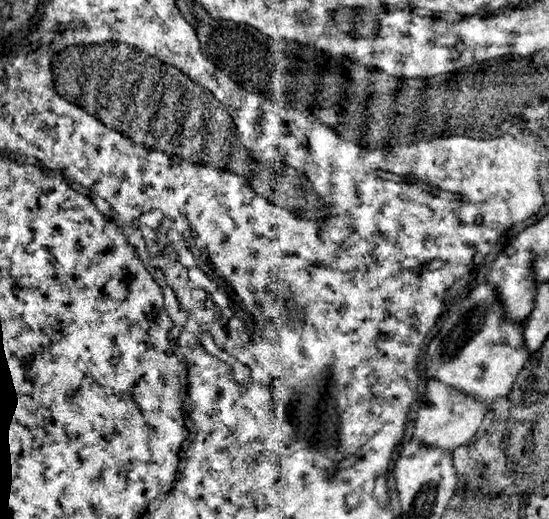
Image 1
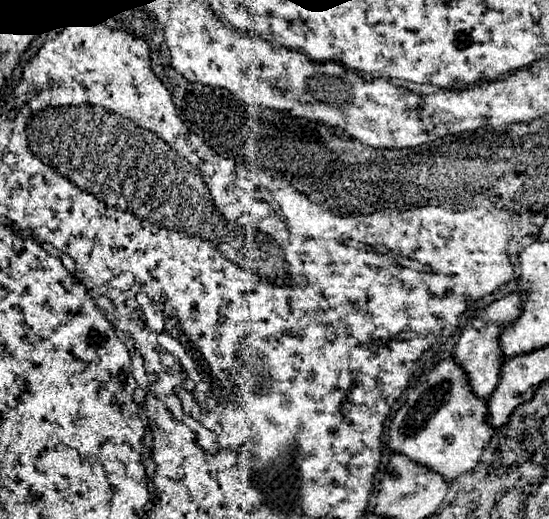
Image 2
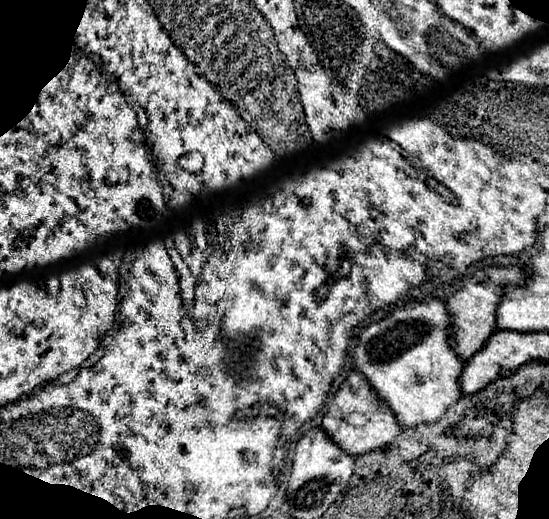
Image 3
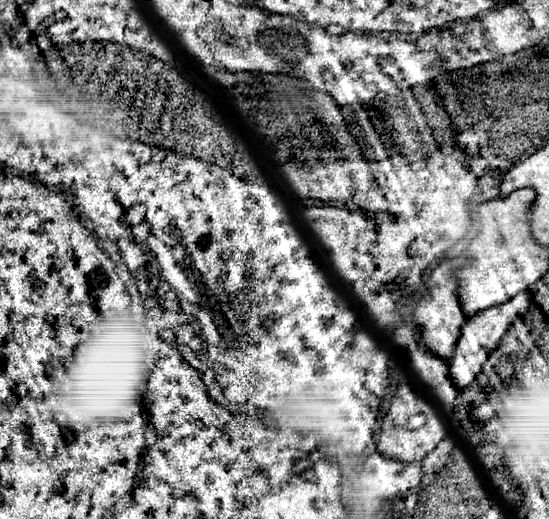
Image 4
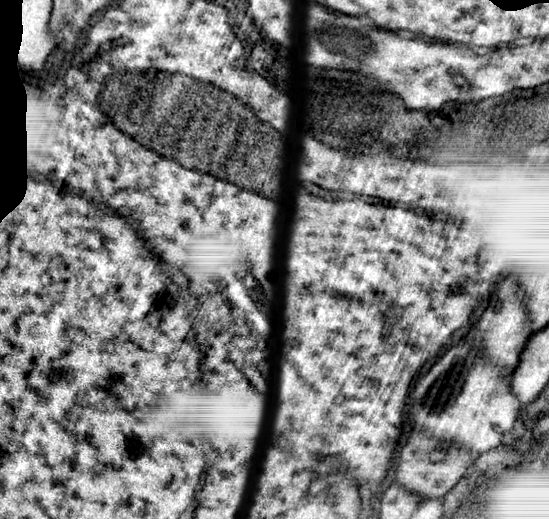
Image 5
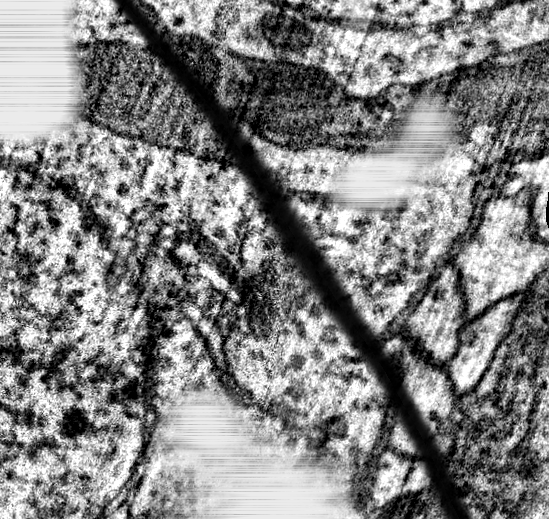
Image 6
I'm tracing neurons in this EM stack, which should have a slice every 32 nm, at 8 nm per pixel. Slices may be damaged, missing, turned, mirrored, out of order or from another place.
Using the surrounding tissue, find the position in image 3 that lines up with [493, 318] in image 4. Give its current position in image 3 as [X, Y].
[517, 343]

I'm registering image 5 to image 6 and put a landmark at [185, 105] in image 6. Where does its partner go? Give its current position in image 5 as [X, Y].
[251, 144]

